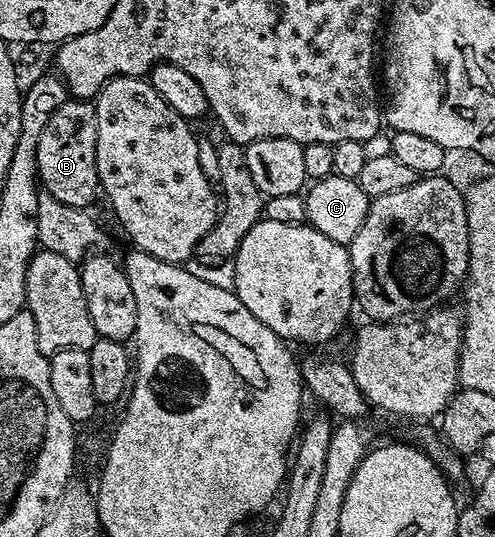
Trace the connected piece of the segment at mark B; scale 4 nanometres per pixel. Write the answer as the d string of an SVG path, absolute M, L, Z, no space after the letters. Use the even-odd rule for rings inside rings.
M69 99L46 123L42 139L38 139L36 156L36 176L43 192L54 195L58 203L75 209L87 210L88 204L98 197L96 179L96 144L98 143L98 123L96 107L88 99Z

